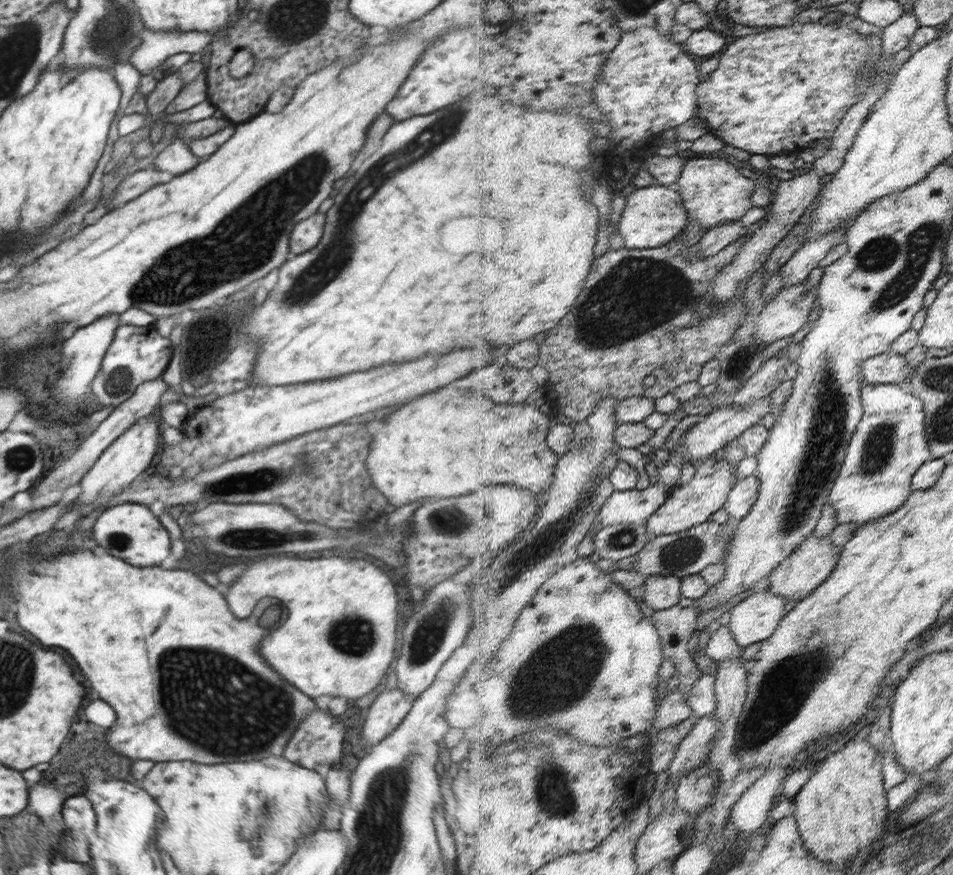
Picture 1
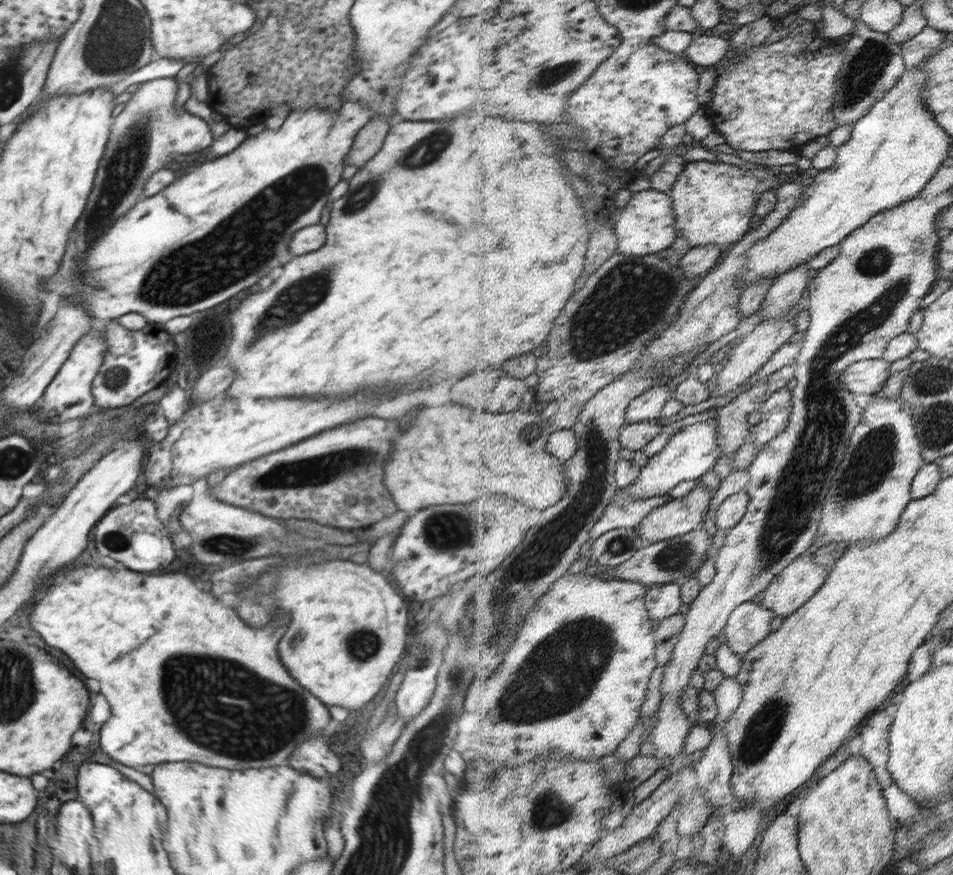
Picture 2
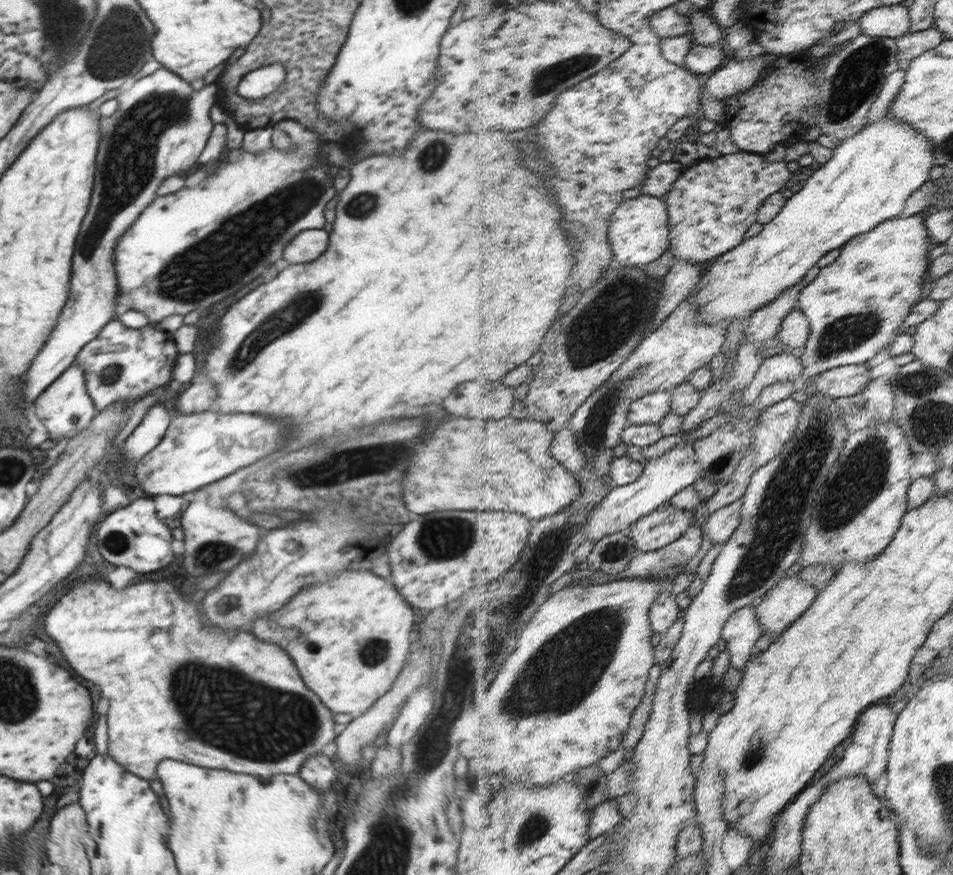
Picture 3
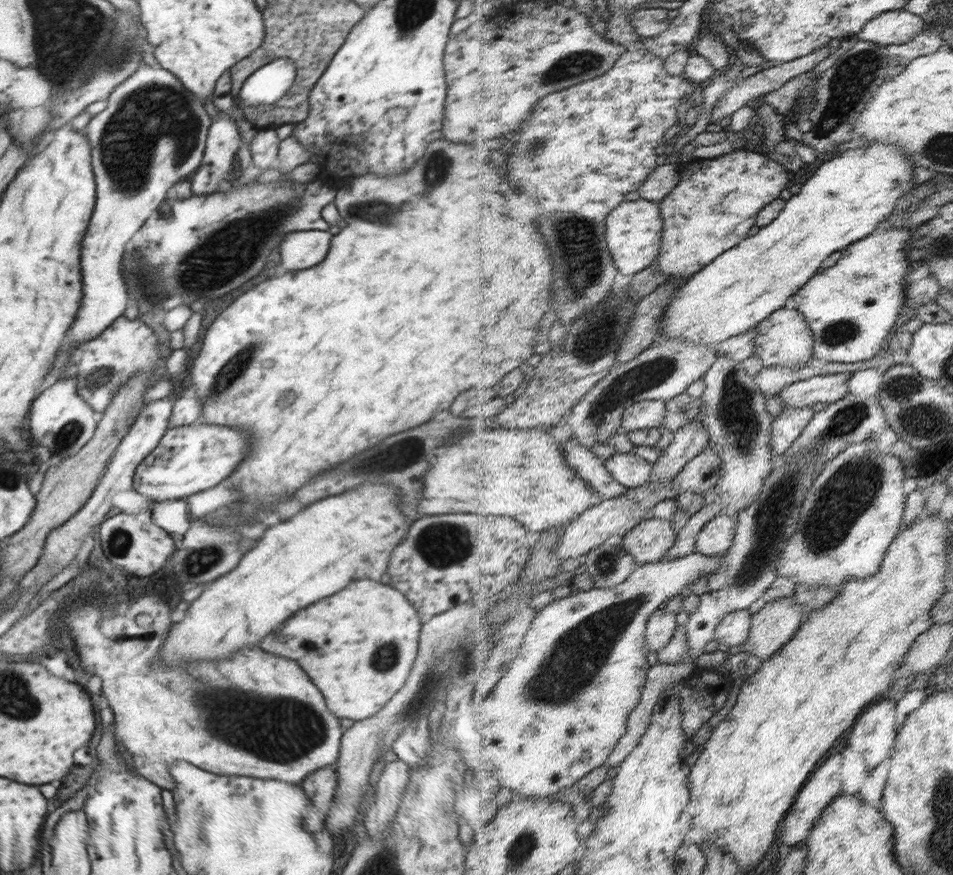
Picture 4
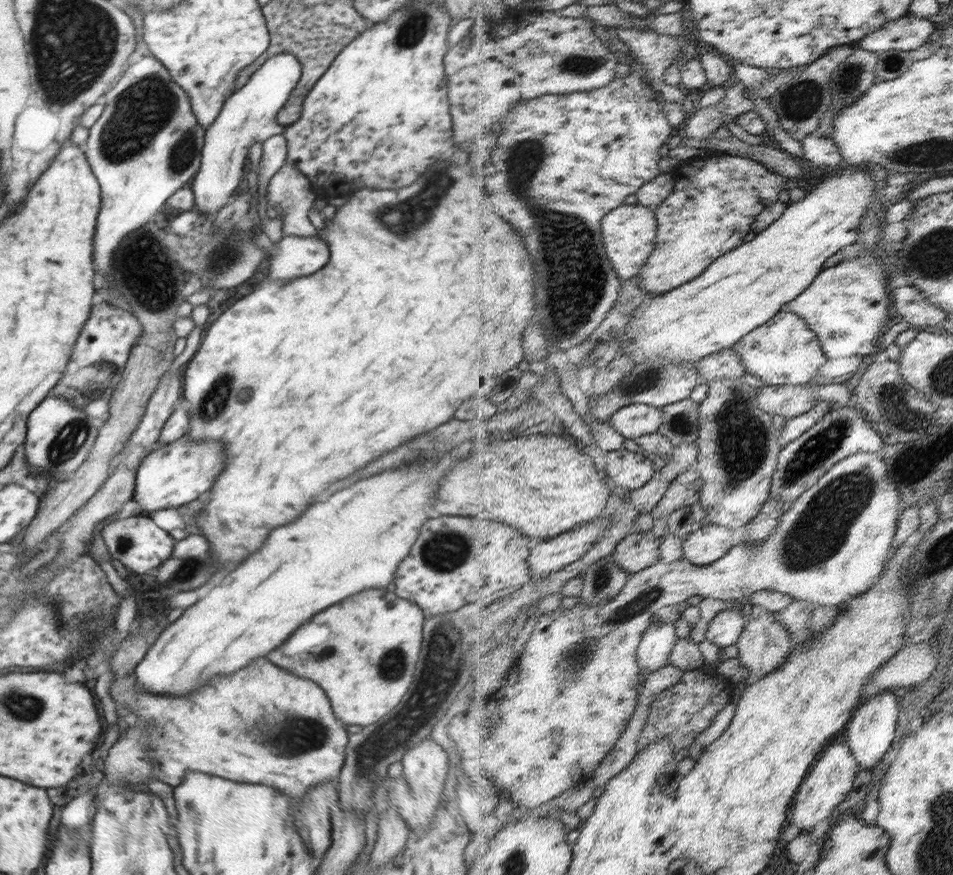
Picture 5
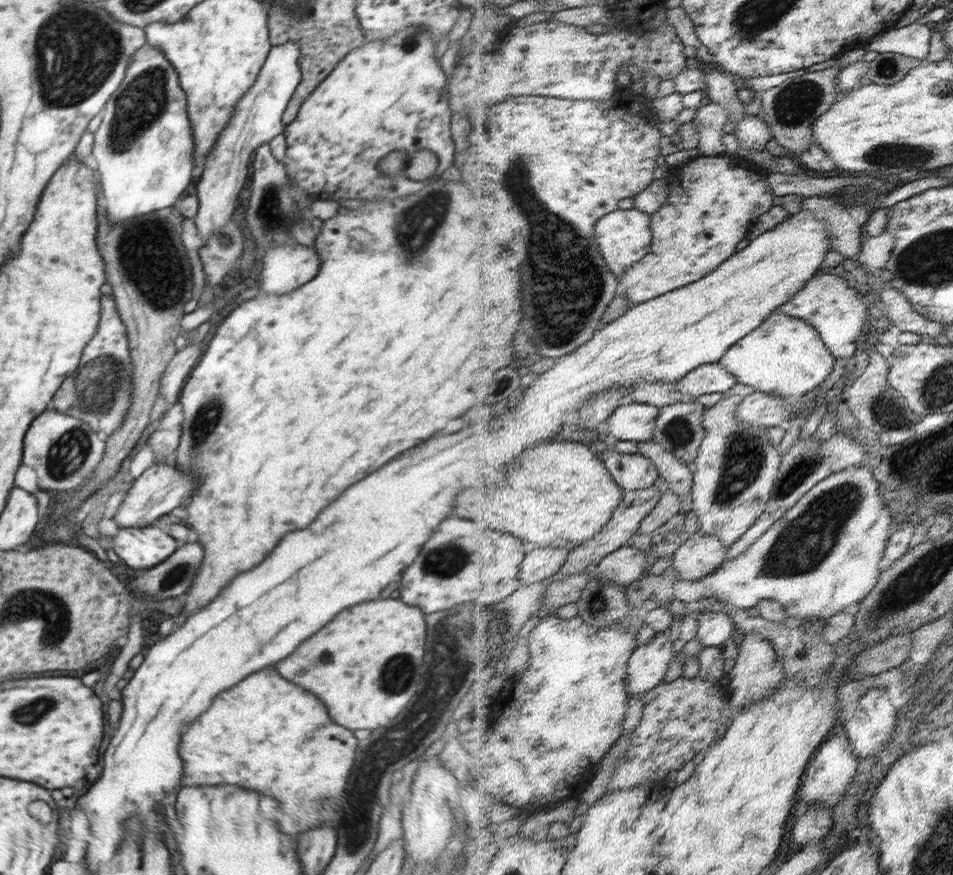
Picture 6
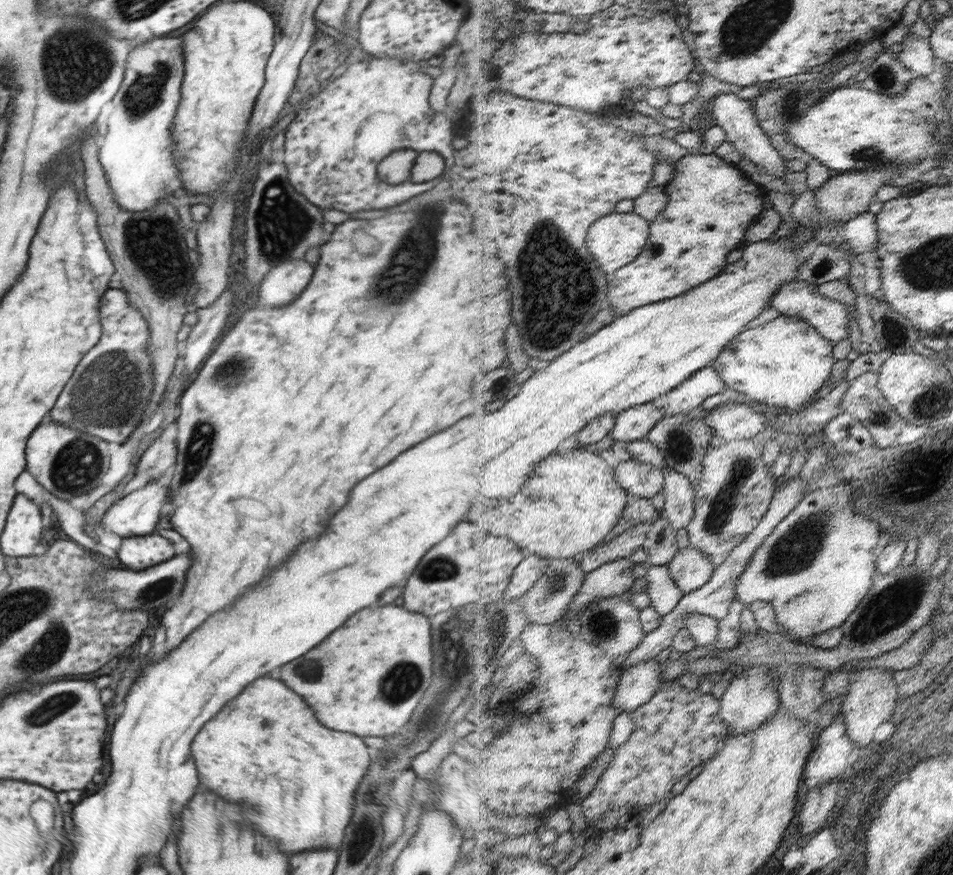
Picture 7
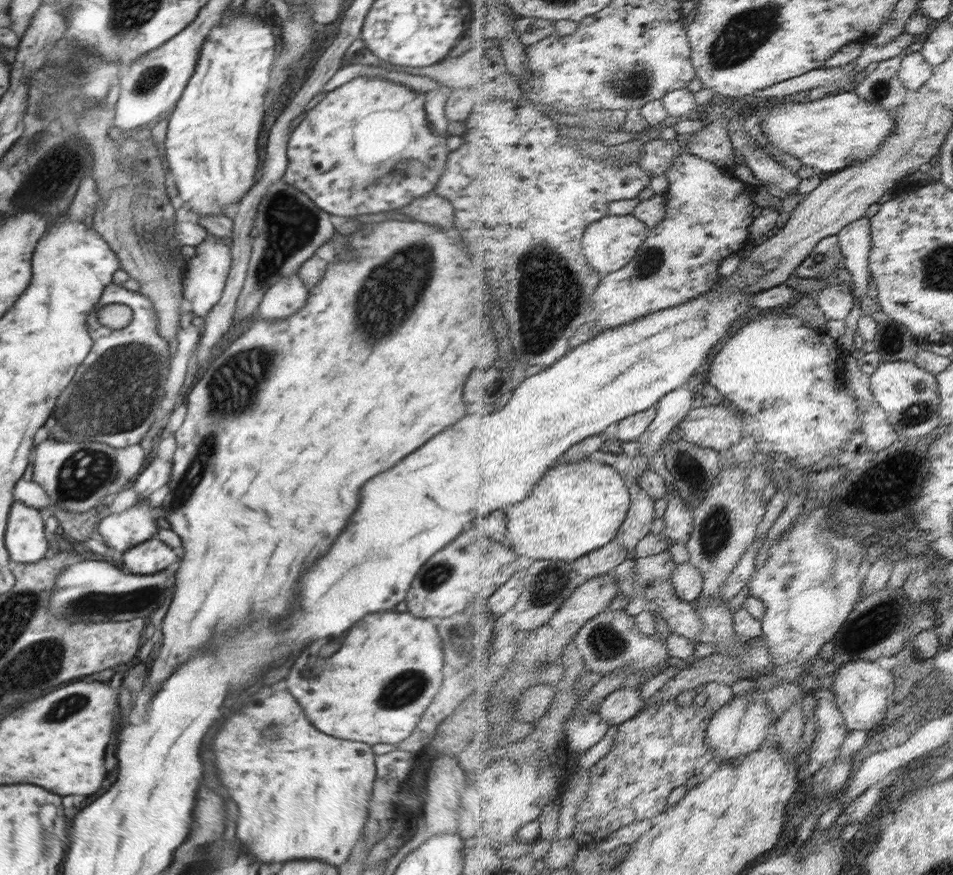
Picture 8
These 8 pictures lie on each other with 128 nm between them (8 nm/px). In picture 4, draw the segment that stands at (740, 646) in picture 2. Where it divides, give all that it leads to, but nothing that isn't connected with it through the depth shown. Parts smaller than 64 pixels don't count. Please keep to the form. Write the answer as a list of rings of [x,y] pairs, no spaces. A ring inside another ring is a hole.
[[[749,609],[732,612],[718,626],[718,640],[730,647],[746,644],[750,640],[753,631],[753,617],[755,614]]]

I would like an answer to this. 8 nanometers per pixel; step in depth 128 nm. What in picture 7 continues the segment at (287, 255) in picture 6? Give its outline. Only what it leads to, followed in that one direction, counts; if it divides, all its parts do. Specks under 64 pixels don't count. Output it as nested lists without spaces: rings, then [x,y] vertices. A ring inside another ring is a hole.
[[[286,259],[270,269],[260,283],[260,305],[282,307],[296,299],[310,280],[315,268],[306,259]]]

